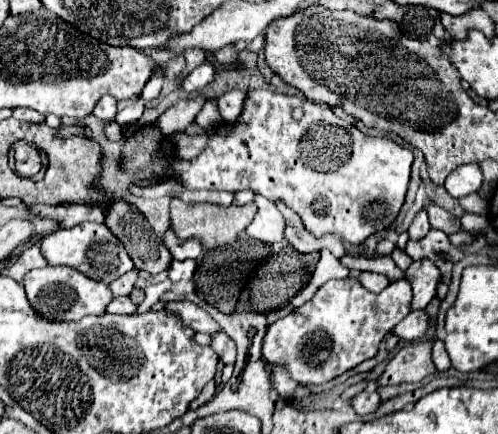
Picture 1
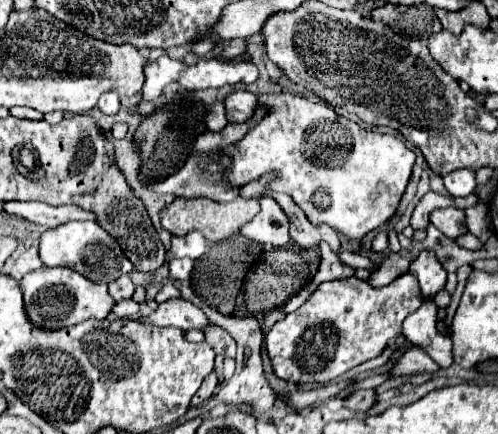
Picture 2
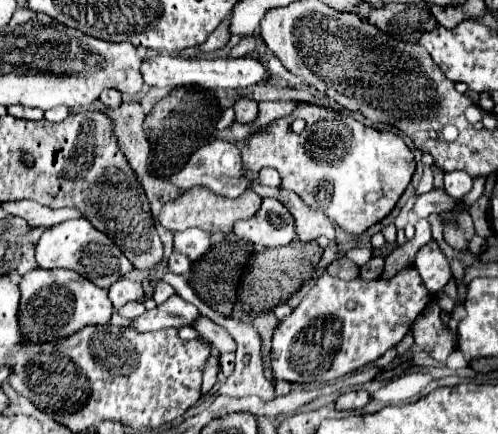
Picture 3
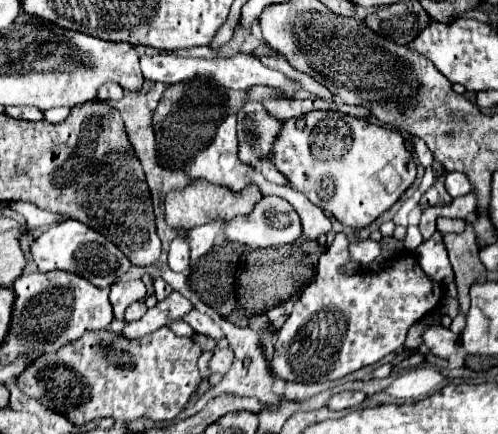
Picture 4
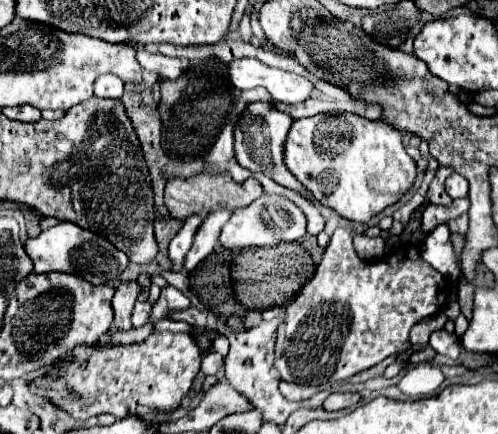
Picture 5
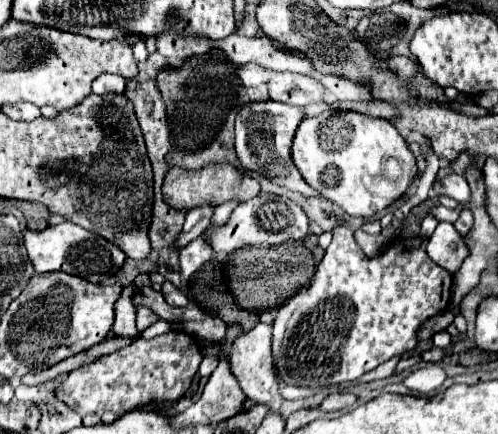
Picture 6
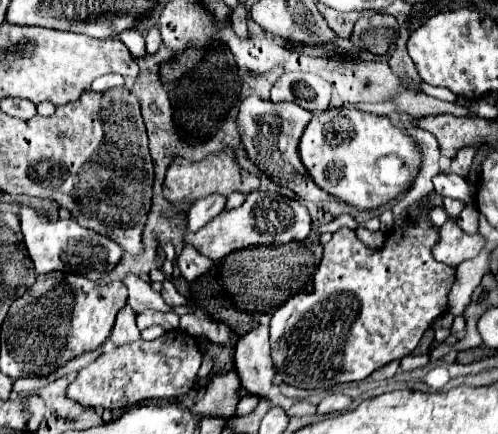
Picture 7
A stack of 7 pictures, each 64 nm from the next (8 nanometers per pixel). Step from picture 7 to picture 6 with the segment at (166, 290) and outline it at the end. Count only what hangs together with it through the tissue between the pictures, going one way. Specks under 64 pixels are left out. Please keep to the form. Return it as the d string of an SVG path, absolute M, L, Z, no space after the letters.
M164 282L162 284L162 296L164 296L164 300L170 304L170 306L188 306L188 298L186 298L186 294L182 294L172 282Z

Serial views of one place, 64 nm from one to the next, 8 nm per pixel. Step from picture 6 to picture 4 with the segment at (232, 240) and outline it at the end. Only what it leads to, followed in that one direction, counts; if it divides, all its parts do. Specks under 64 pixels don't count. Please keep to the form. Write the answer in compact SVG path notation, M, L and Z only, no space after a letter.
M264 196L254 212L250 216L238 216L232 220L230 226L226 226L226 238L232 242L240 242L246 244L250 248L268 248L268 246L284 246L284 244L292 244L294 240L298 240L302 236L302 226L300 226L300 218L294 212L294 208L278 198L278 196Z

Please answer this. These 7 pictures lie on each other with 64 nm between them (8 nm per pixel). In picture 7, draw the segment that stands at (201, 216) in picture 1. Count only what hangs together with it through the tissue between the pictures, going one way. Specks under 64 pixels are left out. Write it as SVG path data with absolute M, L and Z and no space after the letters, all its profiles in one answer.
M222 152L218 156L210 156L202 162L188 162L188 160L174 160L166 172L166 180L164 180L164 198L170 204L178 204L182 200L200 200L212 194L220 194L220 196L230 196L232 192L242 192L242 194L250 194L254 190L258 190L260 180L254 174L248 174L246 170L242 170L232 152Z

